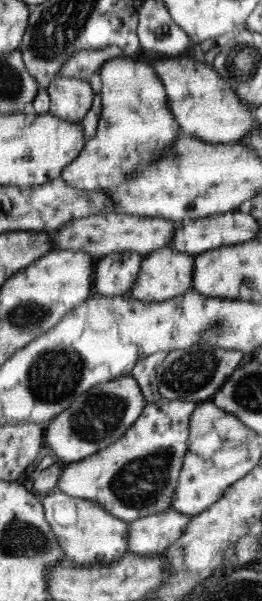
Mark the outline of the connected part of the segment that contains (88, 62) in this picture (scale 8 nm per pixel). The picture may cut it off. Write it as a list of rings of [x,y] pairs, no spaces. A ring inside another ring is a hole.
[[[114,47],[78,51],[78,53],[75,53],[73,57],[62,66],[61,73],[58,74],[58,77],[74,77],[82,81],[90,81],[96,78],[98,71],[101,70],[101,67],[105,65],[106,62],[122,56],[131,57],[132,55],[126,54],[124,51]]]

